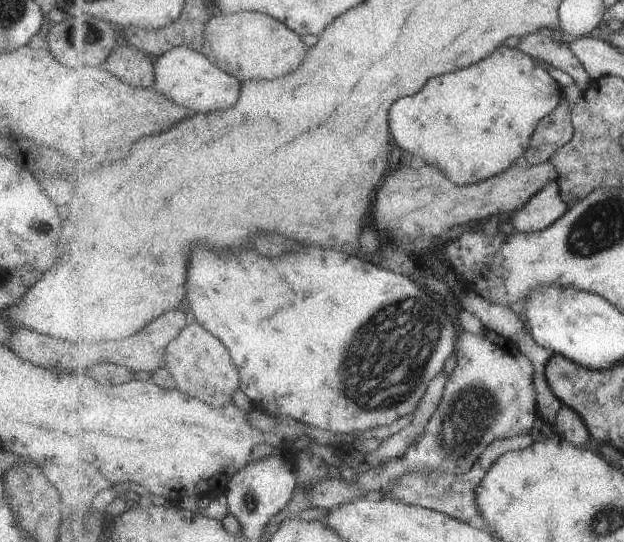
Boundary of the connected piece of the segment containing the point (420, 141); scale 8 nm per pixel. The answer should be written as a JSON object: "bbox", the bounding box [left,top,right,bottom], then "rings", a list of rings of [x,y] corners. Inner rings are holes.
{"bbox":[393,46,561,184],"rings":[[[501,46],[493,56],[481,60],[479,64],[431,78],[417,96],[401,98],[401,102],[393,104],[393,136],[403,150],[425,158],[429,164],[443,166],[441,170],[449,176],[449,180],[453,180],[453,184],[477,184],[524,160],[537,124],[560,105],[561,86],[543,63],[517,48]]]}

